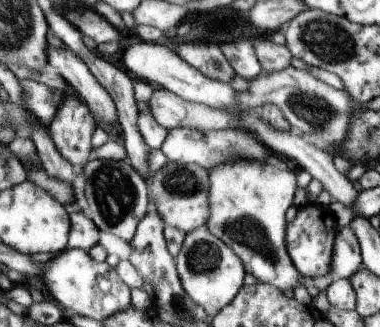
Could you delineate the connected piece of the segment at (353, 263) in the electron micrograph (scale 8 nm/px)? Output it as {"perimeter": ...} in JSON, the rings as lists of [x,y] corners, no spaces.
{"perimeter":[[[348,226],[338,230],[337,239],[333,244],[333,254],[330,257],[330,271],[322,277],[304,277],[300,275],[300,281],[305,288],[315,287],[318,291],[324,291],[334,280],[346,279],[362,266],[361,251],[356,241],[356,235]]]}

